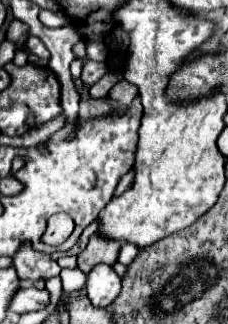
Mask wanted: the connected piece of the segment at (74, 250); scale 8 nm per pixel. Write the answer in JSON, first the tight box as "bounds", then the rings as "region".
{"bounds":[65,221,97,255],"region":[[[93,221],[93,225],[89,225],[89,227],[81,233],[79,241],[77,241],[65,255],[79,255],[79,253],[85,249],[85,245],[87,245],[87,241],[89,241],[89,237],[91,237],[93,233],[97,233],[97,221]]]}

